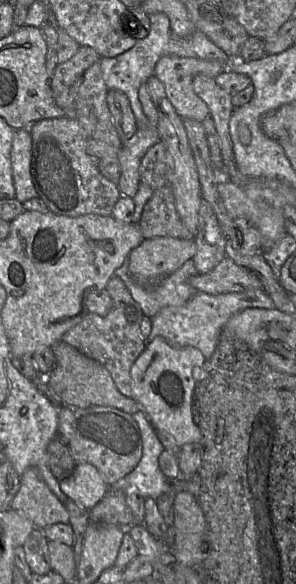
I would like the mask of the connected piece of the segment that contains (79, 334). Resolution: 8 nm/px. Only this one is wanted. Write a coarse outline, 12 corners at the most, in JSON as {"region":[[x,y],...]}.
{"region":[[113,276],[106,316],[87,313],[61,341],[99,362],[132,398],[144,317]]}

